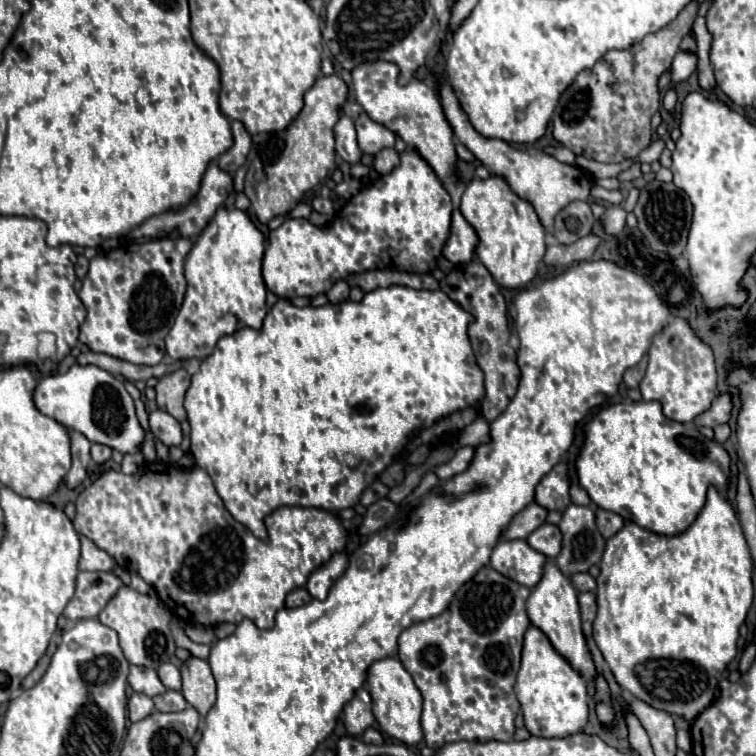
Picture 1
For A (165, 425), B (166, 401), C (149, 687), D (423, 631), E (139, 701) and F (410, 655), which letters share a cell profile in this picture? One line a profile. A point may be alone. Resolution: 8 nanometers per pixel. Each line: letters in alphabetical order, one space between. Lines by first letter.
A
B
C
D F
E

